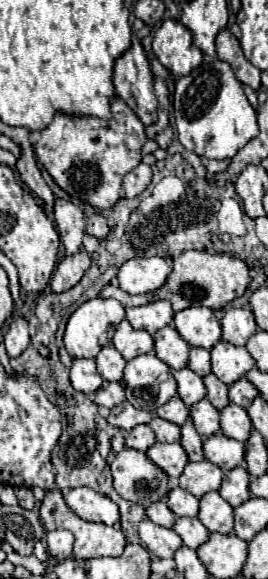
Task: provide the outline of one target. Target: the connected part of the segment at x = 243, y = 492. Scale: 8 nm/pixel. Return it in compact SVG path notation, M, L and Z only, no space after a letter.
M235 467L229 473L225 473L221 489L219 489L221 497L231 505L237 507L241 503L245 503L251 493L249 493L249 473L243 467Z

